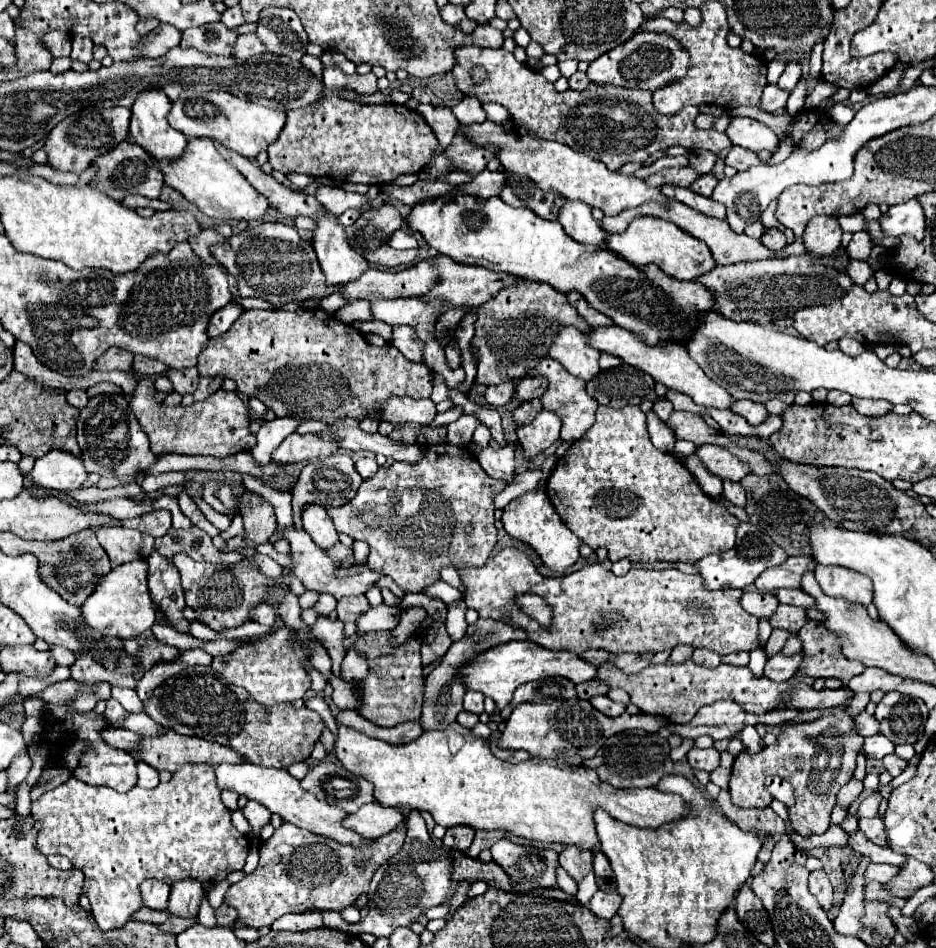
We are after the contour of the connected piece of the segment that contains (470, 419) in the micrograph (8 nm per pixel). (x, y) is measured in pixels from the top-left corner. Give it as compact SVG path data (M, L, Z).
M463 414L457 422L453 422L453 424L447 426L447 432L449 432L447 434L447 442L455 444L455 446L467 446L469 440L471 440L471 436L473 436L473 432L475 432L475 428L479 424L481 422L475 420L473 414Z

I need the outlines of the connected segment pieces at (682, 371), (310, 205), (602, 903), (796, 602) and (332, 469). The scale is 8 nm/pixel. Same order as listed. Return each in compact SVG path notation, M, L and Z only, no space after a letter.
M619 326L595 328L593 334L589 334L589 342L597 350L613 354L613 356L621 358L625 364L635 366L635 368L651 374L651 378L655 378L655 382L661 382L667 388L675 388L675 390L687 394L695 404L699 404L703 408L731 410L731 406L735 404L735 400L731 398L731 394L727 394L727 390L723 390L717 382L711 382L707 378L707 374L697 366L697 362L691 360L691 356L687 354L687 350L681 344L665 342L665 344L657 344L657 346L649 348L641 340L637 340L637 336L633 336L631 332L627 332L627 330L619 328Z
M215 142L215 148L219 150L219 154L231 162L249 182L251 186L255 186L255 190L259 190L263 196L267 196L269 204L275 206L283 216L317 216L319 214L319 208L321 204L313 198L313 196L307 196L303 192L297 192L293 188L287 188L283 184L279 184L271 174L265 174L261 172L261 168L257 164L253 164L249 158L241 156L241 154L235 154L233 150L227 150L221 142Z
M597 890L595 896L593 896L591 902L589 902L589 908L591 908L591 912L593 912L597 918L611 920L611 918L617 914L617 910L619 910L621 900L623 900L623 898L619 898L617 892Z
M777 590L775 596L781 604L791 604L791 606L801 606L801 608L813 606L813 598L803 590Z
M331 454L327 458L309 462L301 470L301 476L299 476L297 484L293 486L291 494L301 504L311 502L311 504L321 504L321 506L341 506L341 504L349 502L355 496L361 482L363 482L363 478L357 474L351 456L347 456L347 454Z

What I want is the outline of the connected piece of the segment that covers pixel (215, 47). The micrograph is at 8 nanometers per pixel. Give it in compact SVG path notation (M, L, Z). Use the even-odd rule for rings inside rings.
M223 22L193 26L183 32L181 46L183 48L195 48L205 54L215 56L233 56L237 32L223 26Z

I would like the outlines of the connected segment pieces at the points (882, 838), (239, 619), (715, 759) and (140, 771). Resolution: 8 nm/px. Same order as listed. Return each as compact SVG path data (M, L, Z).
M861 818L859 820L859 830L877 846L887 846L887 836L885 836L885 826L883 820L877 818Z
M175 554L173 564L177 566L181 574L181 584L183 584L183 594L185 594L185 604L195 610L197 620L209 626L215 632L221 632L225 628L237 628L245 622L249 622L249 612L265 602L269 598L271 590L271 578L267 578L259 566L251 560L241 560L239 570L225 570L221 572L219 566L215 564L203 564L191 560L187 554Z
M693 746L687 752L687 760L697 770L713 772L719 766L719 752L715 748L697 748L697 746Z
M137 762L137 786L143 788L153 788L159 784L159 772L155 772L151 766L147 766L145 762Z

